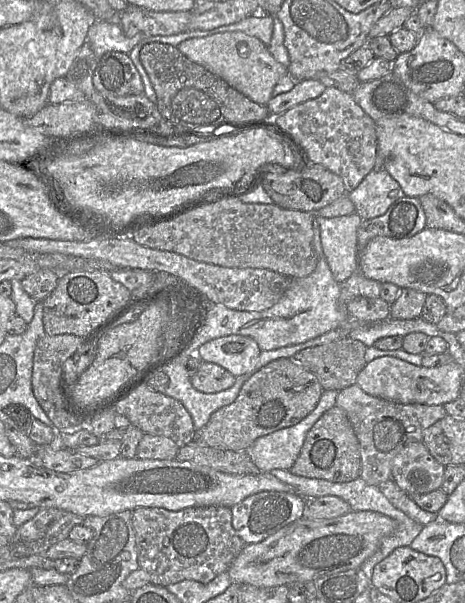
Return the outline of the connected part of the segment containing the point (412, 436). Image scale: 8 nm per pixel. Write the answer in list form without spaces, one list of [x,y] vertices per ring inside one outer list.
[[[356,383],[339,391],[336,406],[343,409],[359,441],[361,474],[369,485],[392,479],[392,460],[408,444],[422,441],[424,431],[447,412],[442,405],[400,404],[371,396]]]

